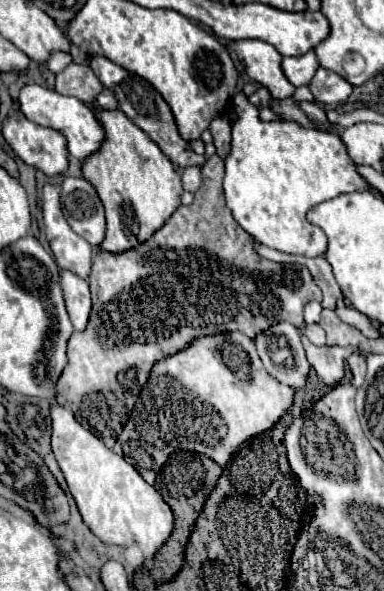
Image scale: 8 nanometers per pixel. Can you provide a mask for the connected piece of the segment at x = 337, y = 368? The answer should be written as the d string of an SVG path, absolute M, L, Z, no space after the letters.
M305 336L301 340L307 350L307 360L315 368L319 380L327 386L341 382L345 374L345 360L351 354L351 348L341 348L341 346L319 348L319 346L313 346Z

